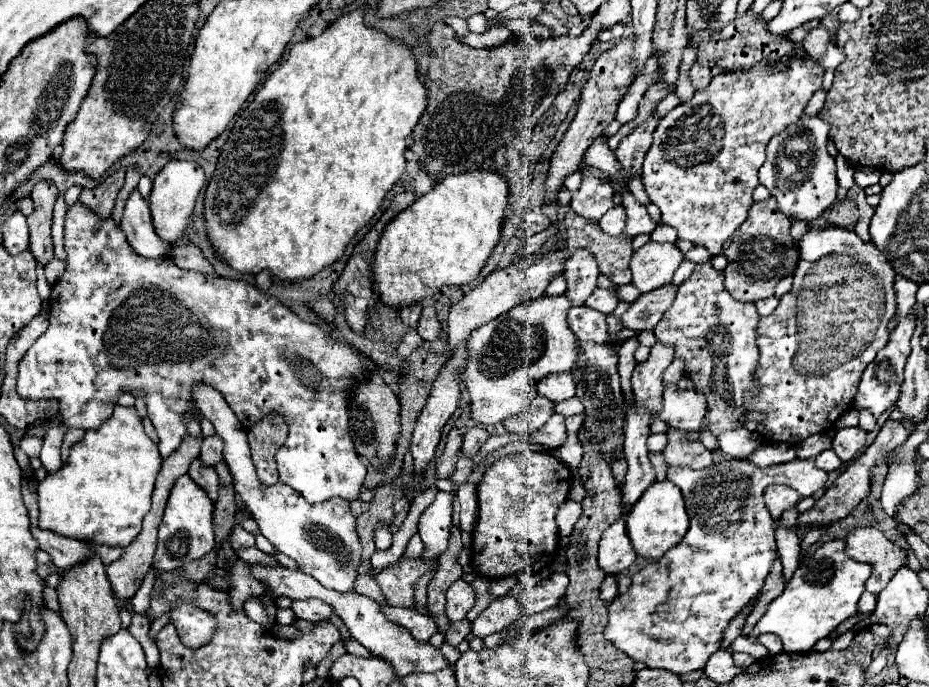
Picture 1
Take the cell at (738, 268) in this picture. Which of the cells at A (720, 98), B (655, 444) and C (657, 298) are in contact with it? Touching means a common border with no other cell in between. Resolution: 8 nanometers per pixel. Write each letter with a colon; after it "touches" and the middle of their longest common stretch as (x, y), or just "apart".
A: touches (746, 217)
B: apart
C: apart

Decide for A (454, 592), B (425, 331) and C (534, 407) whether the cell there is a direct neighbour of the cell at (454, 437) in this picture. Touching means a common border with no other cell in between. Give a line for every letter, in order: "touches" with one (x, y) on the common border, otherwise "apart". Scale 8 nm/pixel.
A: apart
B: apart
C: apart

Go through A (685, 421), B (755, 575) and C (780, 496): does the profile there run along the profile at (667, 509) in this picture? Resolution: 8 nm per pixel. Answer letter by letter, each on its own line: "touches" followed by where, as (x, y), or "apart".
A: apart
B: touches (687, 515)
C: apart

